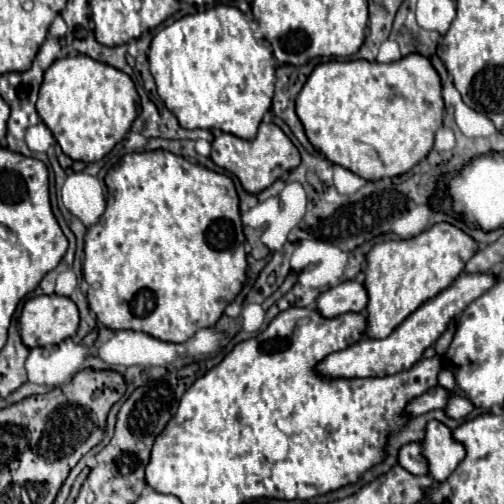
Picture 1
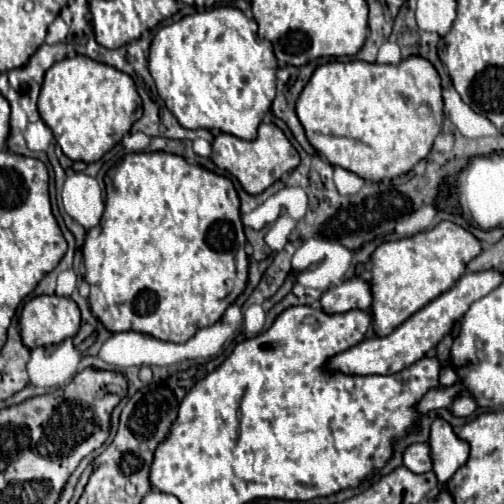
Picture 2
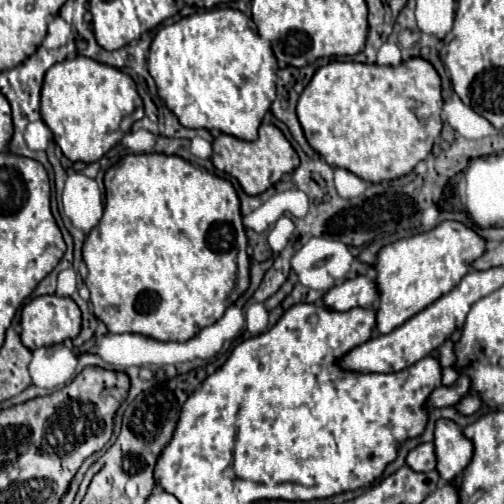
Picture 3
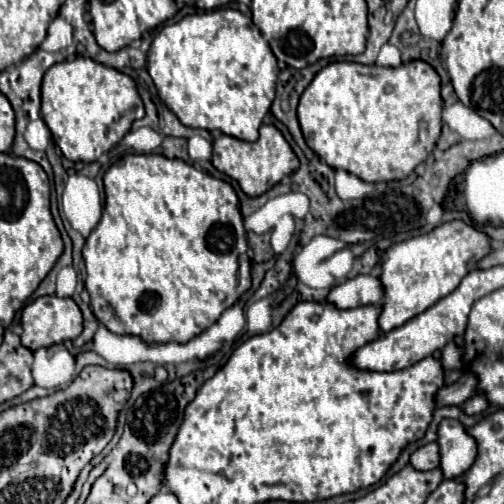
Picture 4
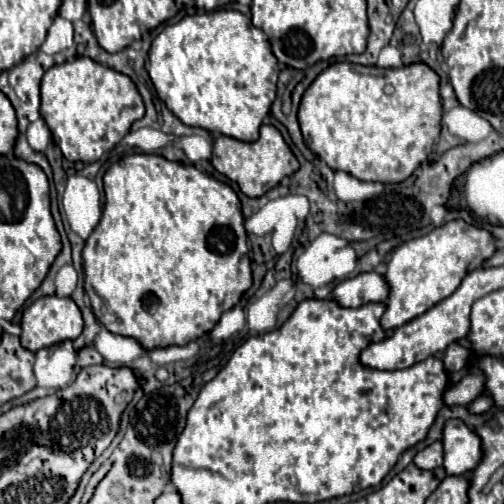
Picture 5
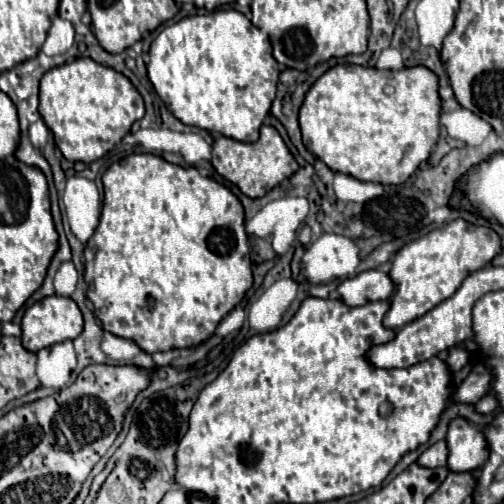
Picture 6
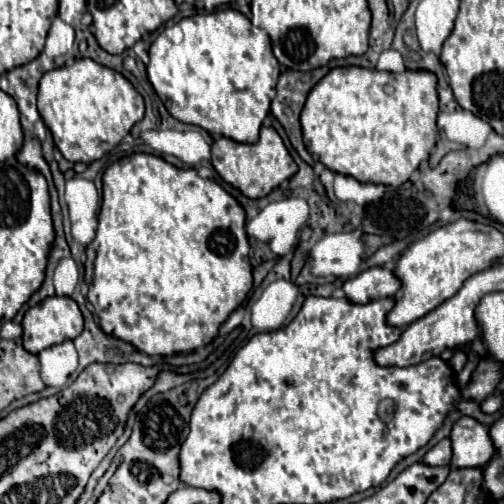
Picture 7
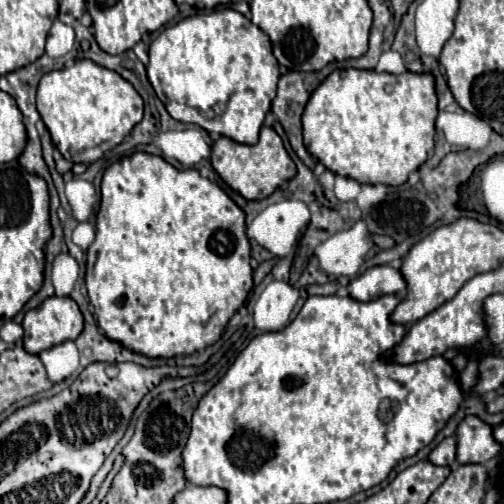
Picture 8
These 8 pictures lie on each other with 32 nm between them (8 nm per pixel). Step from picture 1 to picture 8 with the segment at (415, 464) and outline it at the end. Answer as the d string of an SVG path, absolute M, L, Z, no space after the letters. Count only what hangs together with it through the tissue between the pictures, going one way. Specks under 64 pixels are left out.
M444 438L430 454L428 458L436 466L456 466L456 444L452 438Z

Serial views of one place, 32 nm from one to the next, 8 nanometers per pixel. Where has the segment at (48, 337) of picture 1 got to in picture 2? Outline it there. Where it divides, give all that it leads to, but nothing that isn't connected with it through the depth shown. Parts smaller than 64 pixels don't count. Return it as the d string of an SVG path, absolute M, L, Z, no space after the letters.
M56 294L28 300L20 314L20 336L30 350L72 338L78 328L80 310L76 302Z

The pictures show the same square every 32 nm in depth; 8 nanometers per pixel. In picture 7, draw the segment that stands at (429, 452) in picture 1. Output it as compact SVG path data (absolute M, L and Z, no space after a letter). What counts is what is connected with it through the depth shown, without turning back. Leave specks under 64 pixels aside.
M462 416L452 424L452 466L456 468L484 468L492 458L492 444L488 444L488 428L476 420Z

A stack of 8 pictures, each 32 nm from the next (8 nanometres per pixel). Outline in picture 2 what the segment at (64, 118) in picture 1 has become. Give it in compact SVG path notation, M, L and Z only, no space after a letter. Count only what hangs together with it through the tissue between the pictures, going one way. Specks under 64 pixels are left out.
M88 56L64 58L48 68L38 98L38 112L52 130L62 152L72 160L86 164L100 160L114 148L130 126L138 120L140 96L132 78L108 64L100 64Z

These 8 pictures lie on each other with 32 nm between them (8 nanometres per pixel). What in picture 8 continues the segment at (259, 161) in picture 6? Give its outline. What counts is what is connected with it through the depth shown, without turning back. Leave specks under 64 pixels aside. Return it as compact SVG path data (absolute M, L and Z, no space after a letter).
M262 128L260 140L252 146L234 142L230 138L218 138L212 144L212 166L220 174L220 178L240 192L246 200L262 200L270 196L282 182L290 180L296 176L296 164L288 156L282 138L274 132L274 128Z

